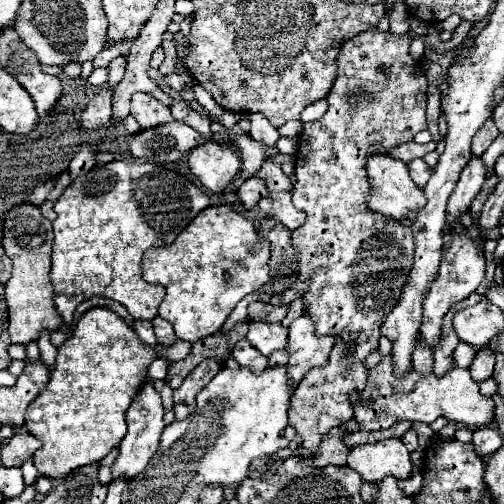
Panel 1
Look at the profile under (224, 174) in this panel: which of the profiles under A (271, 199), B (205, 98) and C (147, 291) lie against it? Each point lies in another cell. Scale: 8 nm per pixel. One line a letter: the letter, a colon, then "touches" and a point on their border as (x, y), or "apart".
A: apart
B: apart
C: touches (202, 187)

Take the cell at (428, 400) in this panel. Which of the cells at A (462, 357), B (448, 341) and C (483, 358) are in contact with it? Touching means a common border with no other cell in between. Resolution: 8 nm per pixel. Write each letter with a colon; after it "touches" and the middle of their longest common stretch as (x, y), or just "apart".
A: touches (461, 366)
B: touches (442, 374)
C: touches (471, 376)

